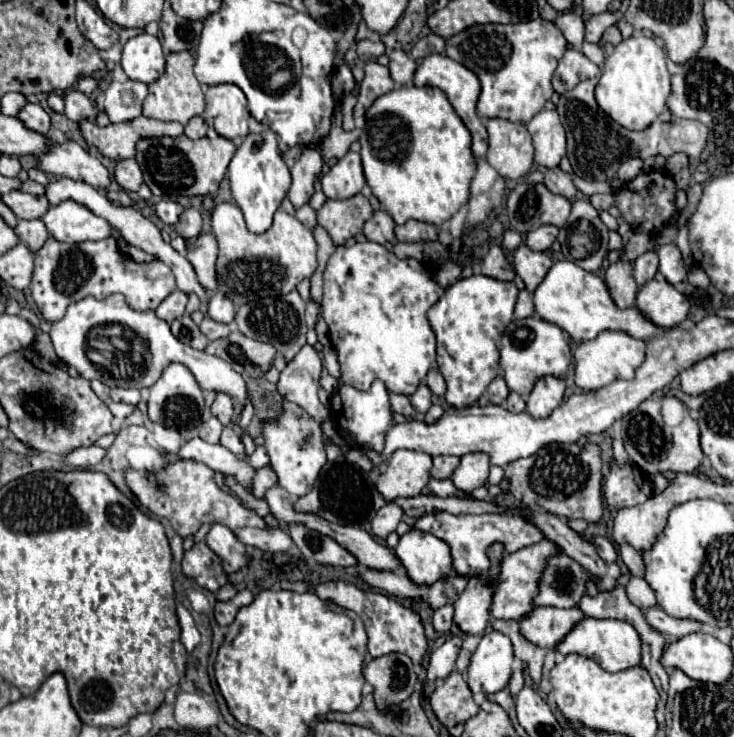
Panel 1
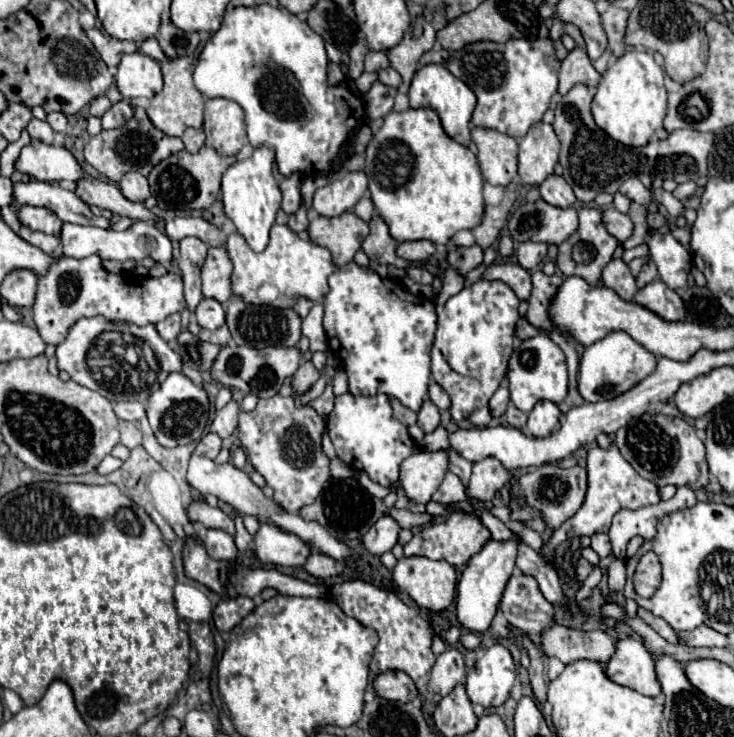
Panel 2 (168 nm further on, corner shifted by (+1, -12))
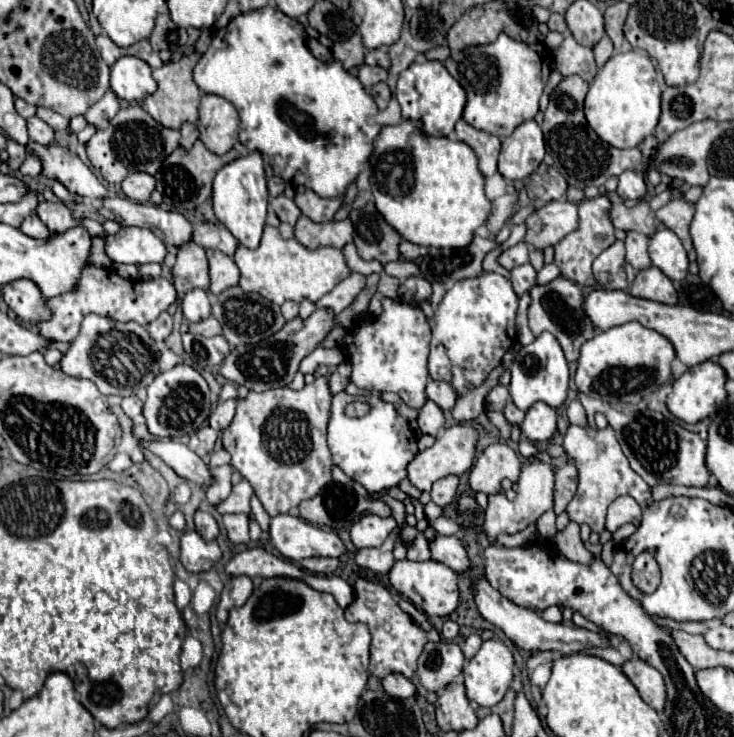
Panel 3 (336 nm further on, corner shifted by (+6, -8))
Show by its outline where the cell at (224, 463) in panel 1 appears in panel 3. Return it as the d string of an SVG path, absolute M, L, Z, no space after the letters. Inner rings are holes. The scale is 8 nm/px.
M156 440L146 444L146 448L158 454L184 480L194 482L198 486L210 486L214 482L210 466L204 464L202 458L196 452L192 452L186 444L172 442L172 440Z

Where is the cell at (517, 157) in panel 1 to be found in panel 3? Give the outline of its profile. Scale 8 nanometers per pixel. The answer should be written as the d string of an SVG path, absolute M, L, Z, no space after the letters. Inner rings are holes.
M458 120L456 124L456 138L466 142L478 156L478 168L482 172L482 176L492 176L498 172L498 156L500 156L500 148L502 148L502 140L494 134L476 130L474 126L470 126L464 120Z

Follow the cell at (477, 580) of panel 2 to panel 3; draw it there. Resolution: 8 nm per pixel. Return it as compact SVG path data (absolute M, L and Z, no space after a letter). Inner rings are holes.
M540 460L528 462L522 468L520 480L518 480L518 490L516 490L516 498L510 502L506 500L504 494L492 494L488 496L488 508L484 510L484 520L482 520L482 532L486 534L490 544L496 544L498 534L518 534L522 532L526 526L530 526L532 522L538 520L540 514L544 514L546 510L552 508L552 490L554 490L554 468L550 464L544 464Z

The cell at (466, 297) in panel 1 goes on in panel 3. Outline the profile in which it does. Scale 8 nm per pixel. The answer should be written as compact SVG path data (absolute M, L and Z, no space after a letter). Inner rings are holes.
M484 272L482 276L456 282L442 298L434 316L436 324L432 324L430 358L428 358L428 370L432 380L452 384L458 396L464 396L468 390L482 386L488 374L500 364L504 352L516 342L516 322L514 322L516 308L518 308L518 296L514 294L510 280L500 274Z

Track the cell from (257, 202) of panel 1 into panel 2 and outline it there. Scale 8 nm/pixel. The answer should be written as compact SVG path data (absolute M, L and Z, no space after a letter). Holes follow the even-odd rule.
M259 146L255 148L253 156L235 162L223 174L223 182L221 182L221 194L223 194L221 200L223 200L225 216L235 224L237 232L247 240L247 244L255 252L265 250L269 242L269 230L275 222L275 214L281 204L281 192L273 178L273 160L275 160L275 150L267 146Z

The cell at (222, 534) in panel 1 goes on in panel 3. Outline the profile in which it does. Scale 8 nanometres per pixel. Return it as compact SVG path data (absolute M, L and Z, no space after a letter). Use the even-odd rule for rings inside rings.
M198 510L196 516L194 516L194 522L196 522L196 532L198 532L206 542L212 542L212 540L218 538L218 534L220 534L218 522L212 518L210 512Z

